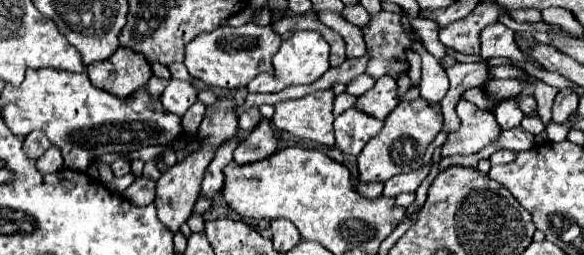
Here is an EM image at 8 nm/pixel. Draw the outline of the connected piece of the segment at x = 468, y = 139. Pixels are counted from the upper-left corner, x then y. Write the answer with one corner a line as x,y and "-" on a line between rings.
458,99
456,113
460,117
460,127
446,137
442,145
442,157
470,155
470,151
480,151
486,145
494,143
502,133
502,127
496,123
494,113
482,111
466,99

